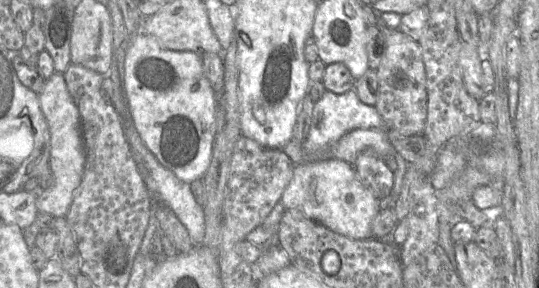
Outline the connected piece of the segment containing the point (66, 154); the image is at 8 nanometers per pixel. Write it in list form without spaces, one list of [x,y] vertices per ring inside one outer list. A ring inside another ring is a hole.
[[[54,72],[46,79],[38,97],[50,132],[49,168],[53,175],[53,182],[37,196],[37,209],[38,212],[48,213],[53,217],[65,217],[82,181],[85,168],[85,145],[80,115],[67,89],[64,76],[59,72]]]

